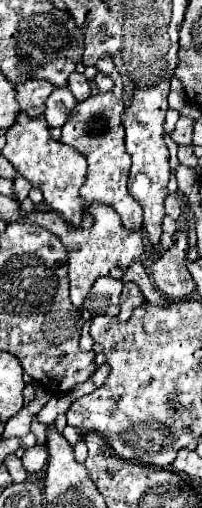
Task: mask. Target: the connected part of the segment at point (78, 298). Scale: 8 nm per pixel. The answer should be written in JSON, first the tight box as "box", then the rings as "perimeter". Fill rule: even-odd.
{"box":[21,203,145,307],"perimeter":[[[95,203],[95,205],[89,207],[89,210],[90,213],[93,213],[93,217],[95,217],[95,223],[93,223],[91,229],[71,227],[69,223],[61,221],[61,215],[55,213],[55,211],[33,211],[33,213],[21,211],[21,217],[27,217],[31,223],[37,223],[37,225],[49,229],[51,233],[55,233],[63,241],[63,245],[65,245],[68,253],[69,297],[77,307],[85,301],[97,277],[121,279],[125,269],[131,265],[131,261],[139,259],[141,253],[145,251],[143,235],[139,231],[123,229],[119,215],[111,207]]]}

